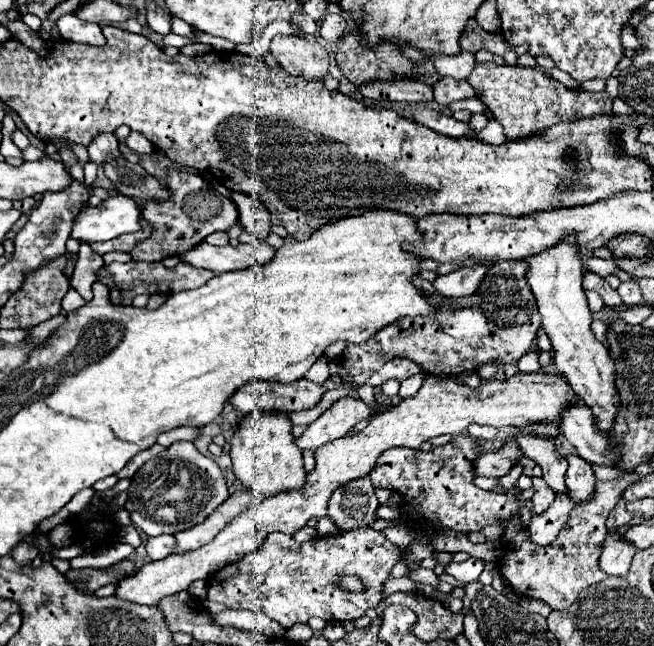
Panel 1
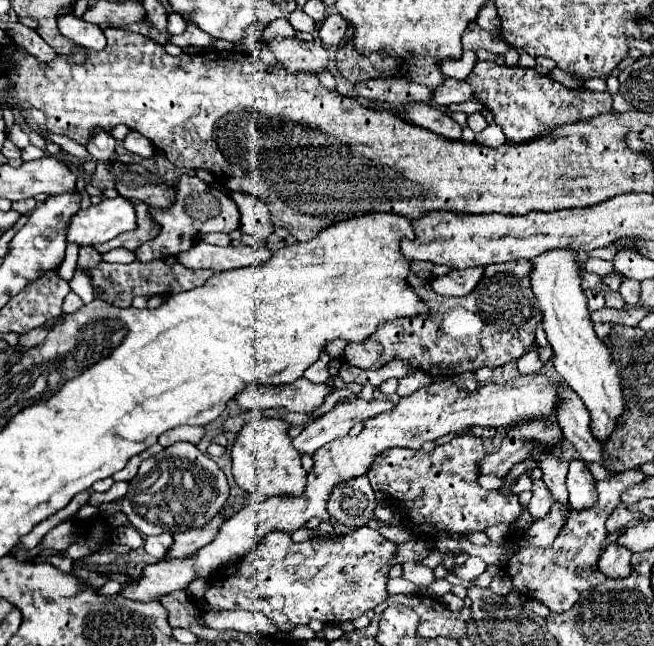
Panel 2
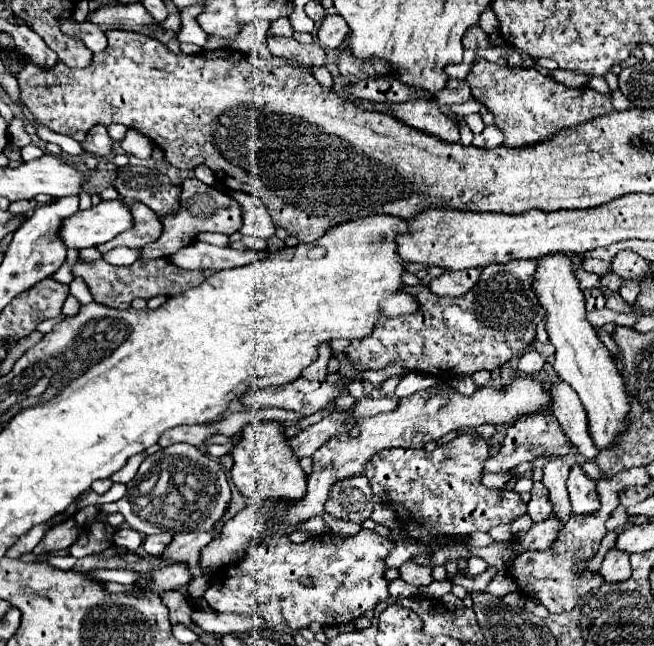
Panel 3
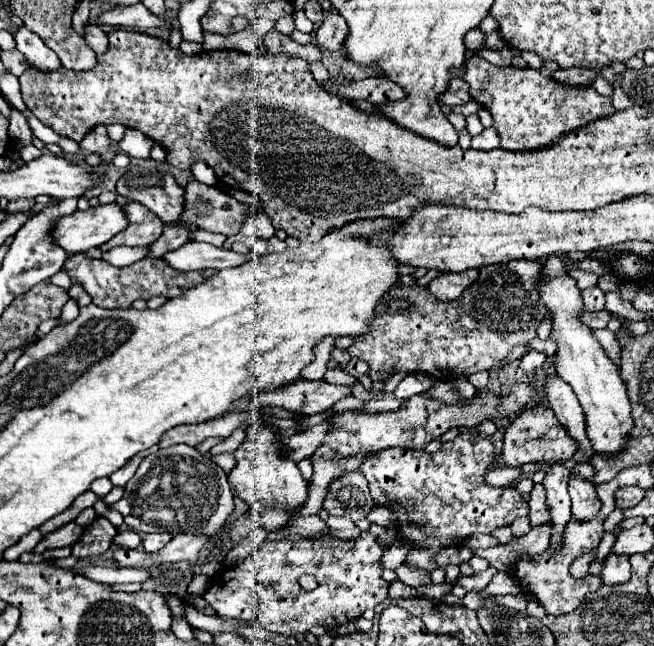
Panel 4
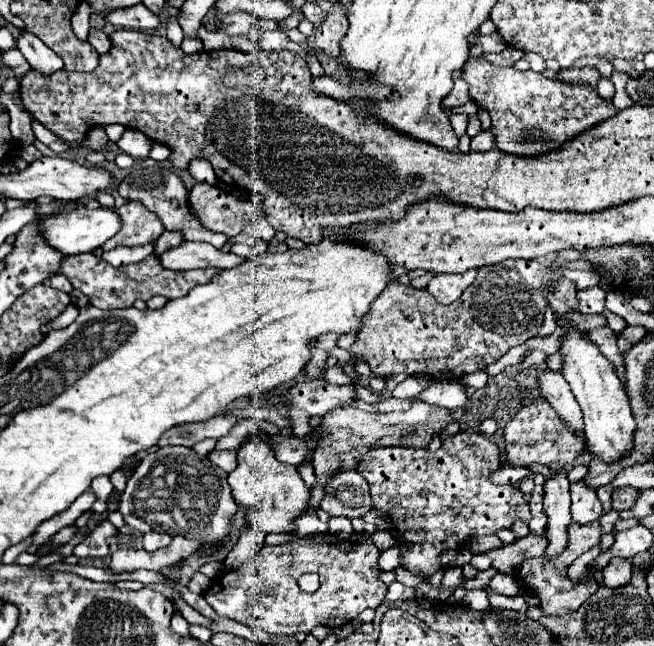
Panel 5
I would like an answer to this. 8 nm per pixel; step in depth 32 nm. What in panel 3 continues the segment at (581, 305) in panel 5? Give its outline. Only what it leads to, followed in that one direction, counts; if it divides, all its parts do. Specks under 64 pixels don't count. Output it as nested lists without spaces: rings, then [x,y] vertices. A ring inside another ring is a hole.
[[[590,288],[584,292],[584,298],[586,298],[586,310],[592,312],[592,310],[600,310],[604,308],[604,294],[600,288]]]

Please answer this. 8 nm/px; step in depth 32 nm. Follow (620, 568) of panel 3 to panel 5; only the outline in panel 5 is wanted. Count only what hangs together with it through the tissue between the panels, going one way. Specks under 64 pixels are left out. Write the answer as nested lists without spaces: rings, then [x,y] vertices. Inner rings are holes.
[[[612,560],[608,564],[608,568],[604,568],[604,584],[608,588],[620,588],[624,584],[628,584],[628,580],[632,578],[632,564],[630,560]]]

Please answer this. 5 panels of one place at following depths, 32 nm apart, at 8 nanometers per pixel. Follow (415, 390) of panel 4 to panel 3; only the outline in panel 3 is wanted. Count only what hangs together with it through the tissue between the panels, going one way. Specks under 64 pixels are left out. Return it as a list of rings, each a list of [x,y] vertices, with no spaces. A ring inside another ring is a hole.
[[[408,372],[402,376],[400,384],[396,386],[396,398],[406,398],[406,396],[412,396],[420,390],[428,390],[436,384],[436,378],[424,374],[424,372]]]

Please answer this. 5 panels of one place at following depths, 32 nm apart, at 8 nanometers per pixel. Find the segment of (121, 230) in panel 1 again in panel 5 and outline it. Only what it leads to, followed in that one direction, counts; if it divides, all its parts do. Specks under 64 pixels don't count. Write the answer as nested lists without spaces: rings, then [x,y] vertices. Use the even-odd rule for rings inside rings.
[[[74,208],[74,210],[66,210],[60,214],[52,214],[48,218],[44,218],[40,222],[40,236],[42,240],[62,252],[62,256],[74,256],[74,254],[82,254],[82,252],[92,252],[96,248],[100,248],[108,238],[112,238],[116,232],[120,230],[120,218],[118,214],[108,208],[98,208],[98,210],[88,210],[88,208]]]

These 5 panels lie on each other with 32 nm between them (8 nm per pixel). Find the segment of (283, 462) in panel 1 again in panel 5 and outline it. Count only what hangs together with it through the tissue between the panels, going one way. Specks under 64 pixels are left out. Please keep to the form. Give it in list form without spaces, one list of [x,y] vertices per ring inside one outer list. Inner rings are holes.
[[[256,432],[256,438],[246,442],[244,448],[238,450],[238,468],[228,474],[228,484],[234,502],[246,510],[246,520],[252,524],[252,528],[264,534],[296,532],[294,518],[308,510],[310,490],[300,478],[298,468],[282,464],[274,458],[264,432]]]

